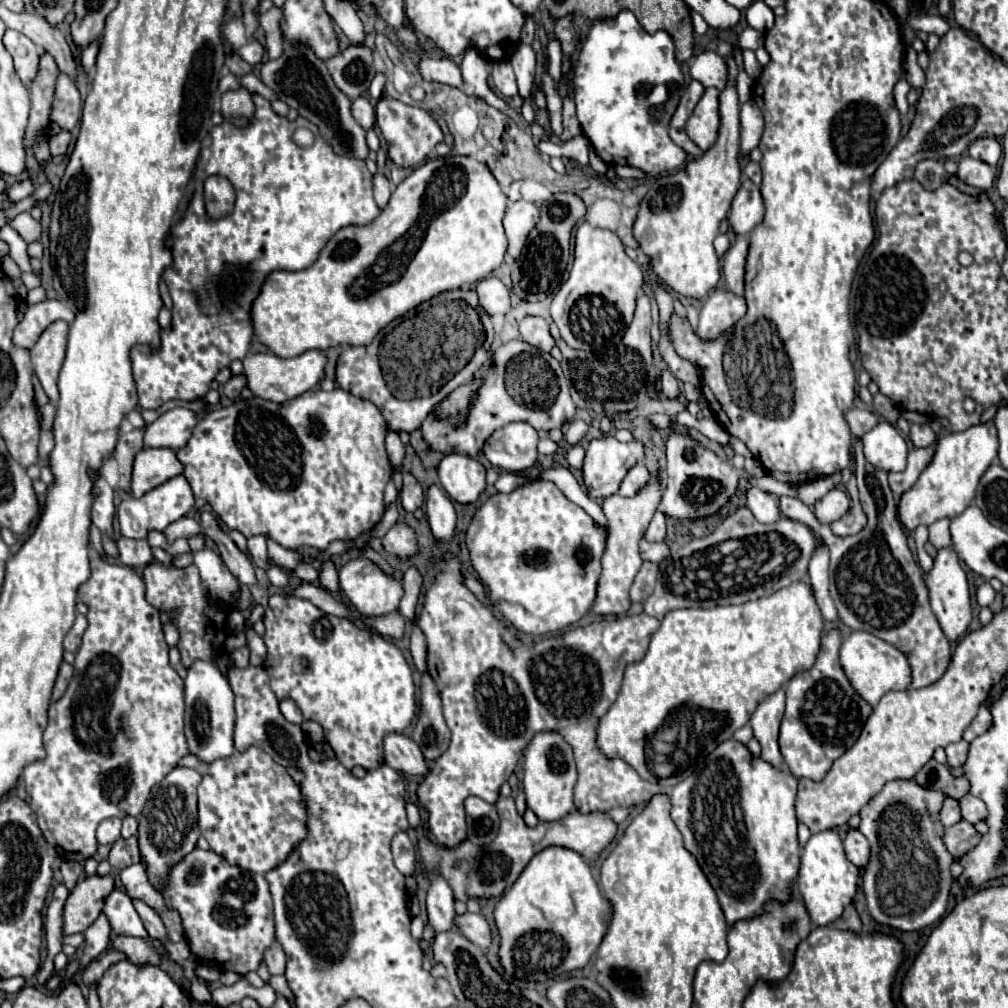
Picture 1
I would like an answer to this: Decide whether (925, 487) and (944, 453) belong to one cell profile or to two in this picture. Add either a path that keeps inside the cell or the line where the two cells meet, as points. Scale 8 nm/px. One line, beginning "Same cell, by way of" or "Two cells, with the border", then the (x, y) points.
Same cell, by way of (925, 478)

